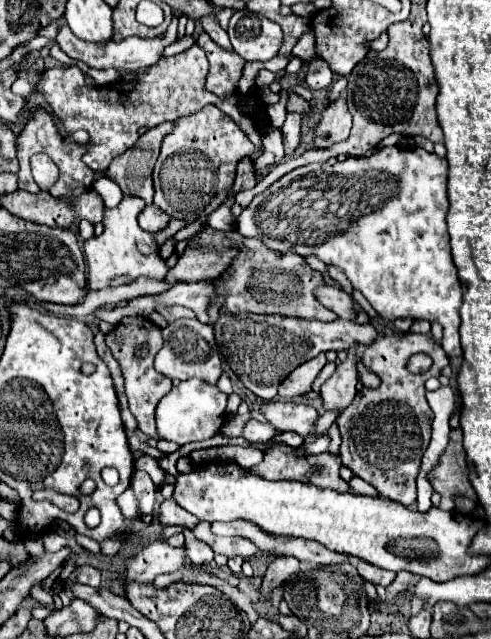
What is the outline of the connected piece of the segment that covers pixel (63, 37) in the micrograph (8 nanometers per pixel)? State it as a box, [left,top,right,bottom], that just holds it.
[57,16,178,71]

